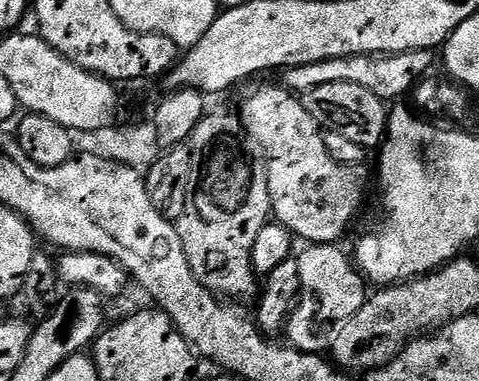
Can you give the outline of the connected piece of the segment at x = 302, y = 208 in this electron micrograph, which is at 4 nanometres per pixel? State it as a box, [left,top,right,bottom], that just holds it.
[237,82,367,244]

